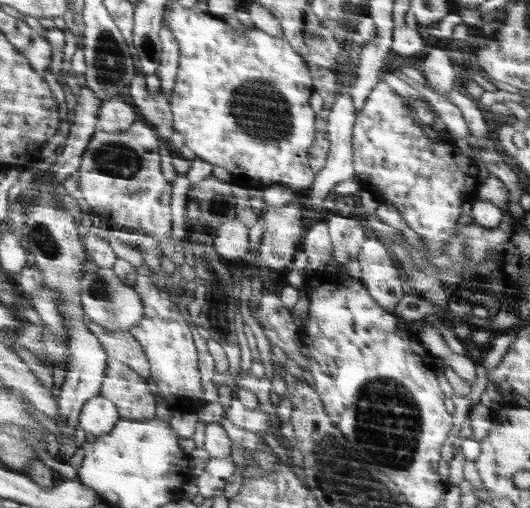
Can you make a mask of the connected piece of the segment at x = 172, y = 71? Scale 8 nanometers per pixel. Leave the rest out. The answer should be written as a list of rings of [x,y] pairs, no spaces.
[[[163,16],[159,37],[162,43],[162,52],[160,60],[160,68],[155,72],[160,80],[161,92],[167,96],[167,100],[171,100],[173,88],[175,88],[175,80],[177,71],[179,70],[179,44],[175,41],[174,35],[171,34],[169,28],[163,24]]]

